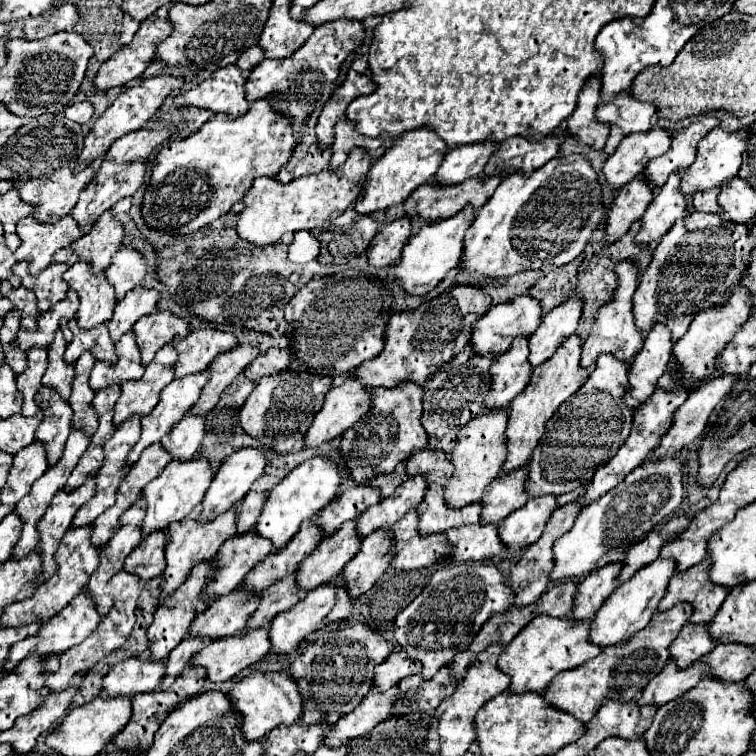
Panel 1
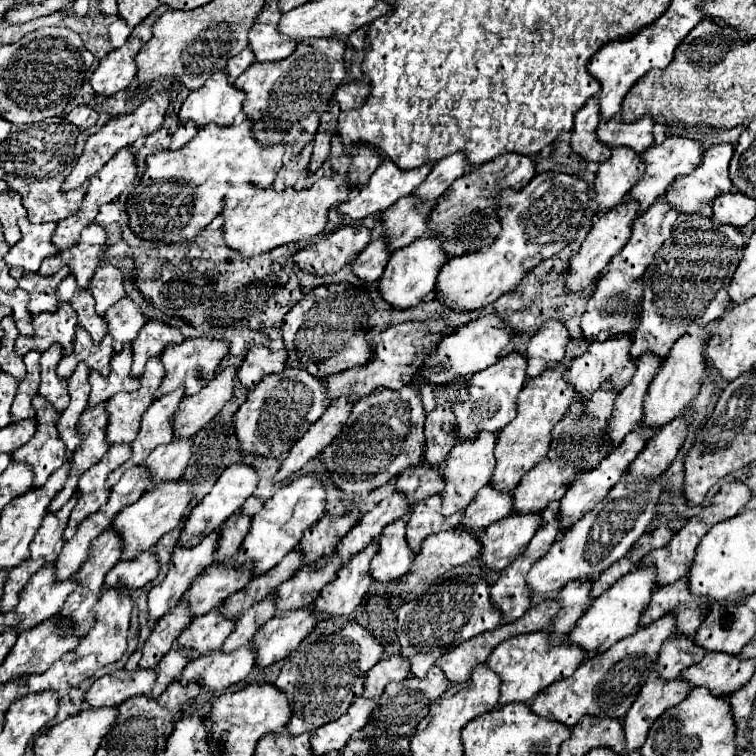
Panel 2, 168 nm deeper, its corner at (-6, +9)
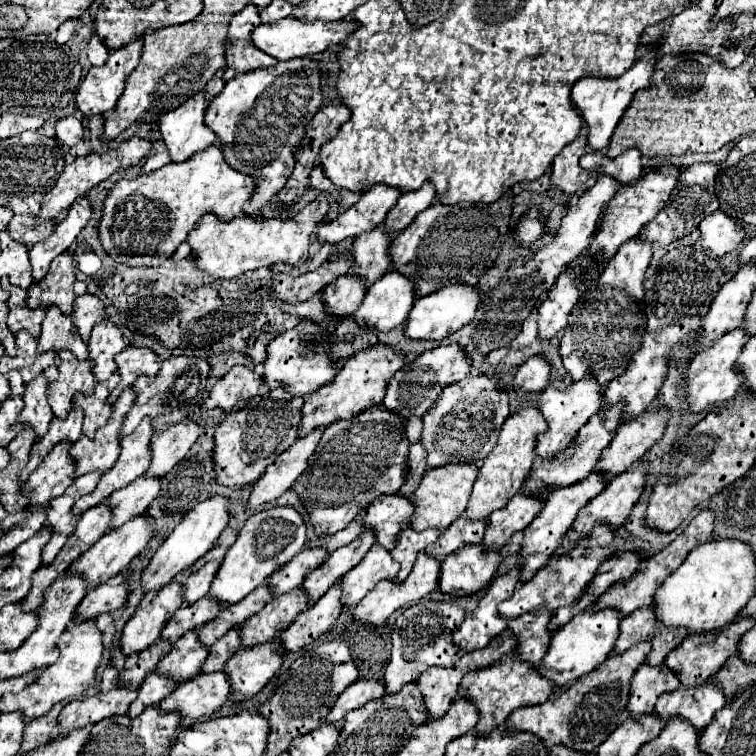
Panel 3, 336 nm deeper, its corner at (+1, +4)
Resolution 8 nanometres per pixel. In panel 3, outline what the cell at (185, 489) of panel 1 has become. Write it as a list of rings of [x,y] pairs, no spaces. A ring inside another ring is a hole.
[[[138,515],[134,519],[130,519],[128,523],[124,523],[120,529],[106,533],[100,541],[96,541],[86,553],[82,553],[80,559],[76,559],[70,569],[72,573],[84,573],[84,579],[88,581],[88,589],[94,589],[96,585],[106,583],[108,579],[116,577],[124,567],[130,565],[130,561],[134,557],[138,557],[142,553],[142,549],[148,545],[148,541],[152,539],[152,521],[148,515]]]

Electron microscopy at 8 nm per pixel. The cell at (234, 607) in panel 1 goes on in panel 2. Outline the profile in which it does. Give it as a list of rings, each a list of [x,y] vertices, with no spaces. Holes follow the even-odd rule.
[[[219,608],[191,620],[189,630],[185,628],[177,640],[179,648],[191,648],[197,654],[205,654],[221,648],[223,640],[235,630],[235,620],[223,620]]]

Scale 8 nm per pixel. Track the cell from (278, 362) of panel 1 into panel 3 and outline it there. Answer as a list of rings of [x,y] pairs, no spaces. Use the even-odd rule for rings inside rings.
[[[236,365],[232,367],[218,383],[212,387],[208,399],[202,403],[204,409],[222,409],[226,413],[234,413],[252,397],[260,395],[260,387],[264,385],[262,377],[254,373],[254,369]]]

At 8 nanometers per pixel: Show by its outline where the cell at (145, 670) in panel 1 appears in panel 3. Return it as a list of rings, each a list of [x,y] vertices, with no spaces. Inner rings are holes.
[[[112,689],[106,693],[98,693],[94,697],[68,703],[58,715],[60,737],[66,737],[72,729],[82,729],[86,725],[94,725],[112,715],[124,715],[130,703],[136,699],[136,691],[130,689]]]

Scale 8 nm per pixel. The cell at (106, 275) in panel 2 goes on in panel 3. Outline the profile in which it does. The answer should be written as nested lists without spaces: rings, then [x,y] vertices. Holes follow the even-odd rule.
[[[80,295],[74,299],[72,305],[72,323],[78,329],[82,341],[86,343],[90,337],[90,331],[96,323],[100,323],[104,317],[104,307],[98,297],[94,295]]]

